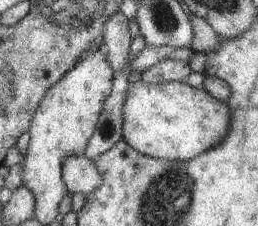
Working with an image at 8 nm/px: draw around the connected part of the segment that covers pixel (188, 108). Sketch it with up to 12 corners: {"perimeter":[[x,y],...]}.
{"perimeter":[[185,81],[129,82],[123,140],[191,160],[229,132],[231,108]]}

